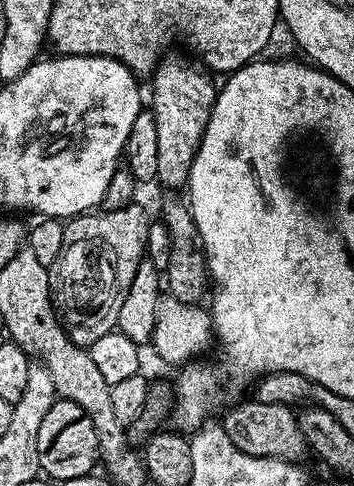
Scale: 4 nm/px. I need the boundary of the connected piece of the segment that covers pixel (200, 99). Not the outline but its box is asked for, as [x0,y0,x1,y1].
[149,54,217,188]

